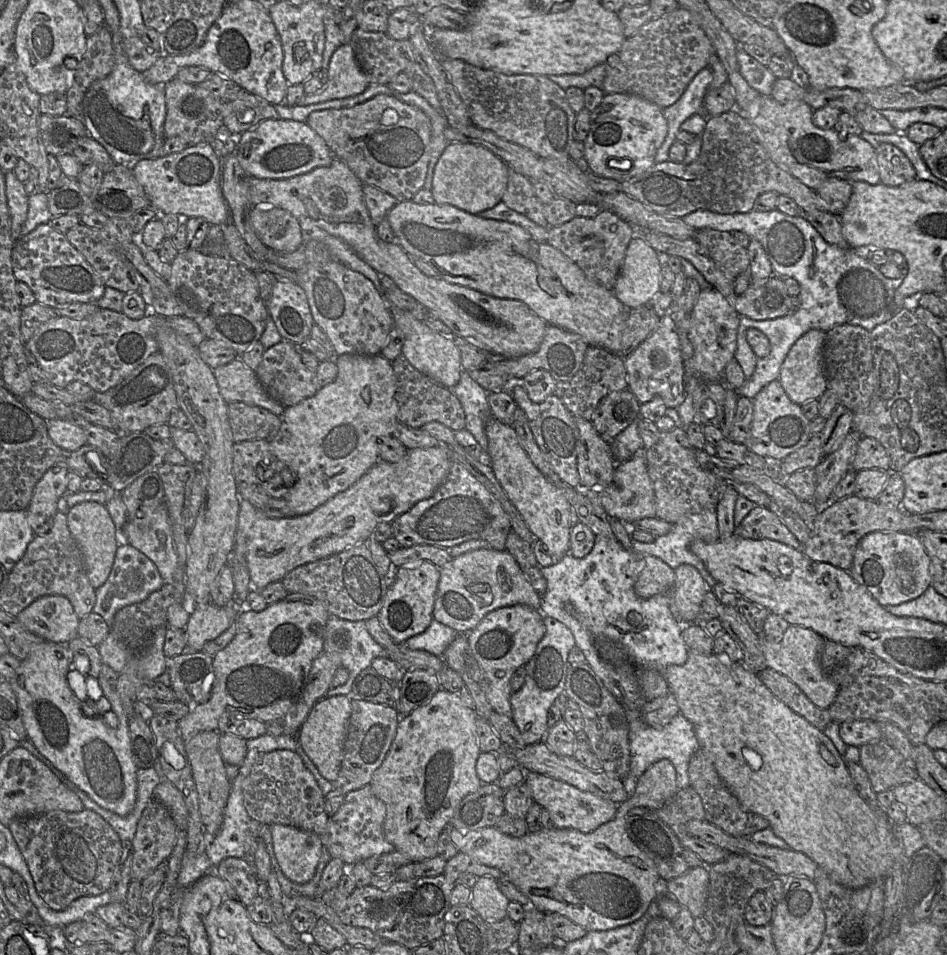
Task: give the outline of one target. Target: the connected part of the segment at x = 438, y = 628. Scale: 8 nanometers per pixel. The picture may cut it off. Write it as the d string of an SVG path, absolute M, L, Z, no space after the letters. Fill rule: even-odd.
M432 619L425 631L407 639L404 645L412 650L424 650L442 657L447 647L458 634L460 633L456 630Z

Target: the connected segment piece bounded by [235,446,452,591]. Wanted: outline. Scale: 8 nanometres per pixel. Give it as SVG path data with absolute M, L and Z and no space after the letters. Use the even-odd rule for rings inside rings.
M439 446L407 450L405 456L395 463L379 460L351 487L306 515L269 518L262 509L255 508L245 499L240 499L235 548L241 549L245 554L252 587L261 591L268 584L281 581L287 573L298 566L327 558L365 542L373 537L378 524L392 523L414 504L431 497L446 480L451 463L446 450Z

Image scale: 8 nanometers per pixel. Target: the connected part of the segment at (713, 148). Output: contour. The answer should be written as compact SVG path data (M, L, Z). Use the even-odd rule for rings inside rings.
M734 109L717 116L707 117L707 123L701 137L702 147L695 161L688 165L671 160L655 163L647 171L621 181L620 191L659 214L679 218L683 218L698 209L705 209L719 214L746 213L754 209L754 203L760 194L769 191L791 198L803 213L825 211L825 202L816 191L778 167L768 156L754 126Z

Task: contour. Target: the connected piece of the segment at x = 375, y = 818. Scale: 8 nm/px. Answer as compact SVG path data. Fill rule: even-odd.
M370 785L351 791L345 795L338 811L329 817L325 831L319 835L322 845L332 858L340 859L346 866L391 853L395 847L385 838L385 817L385 804L374 795Z

